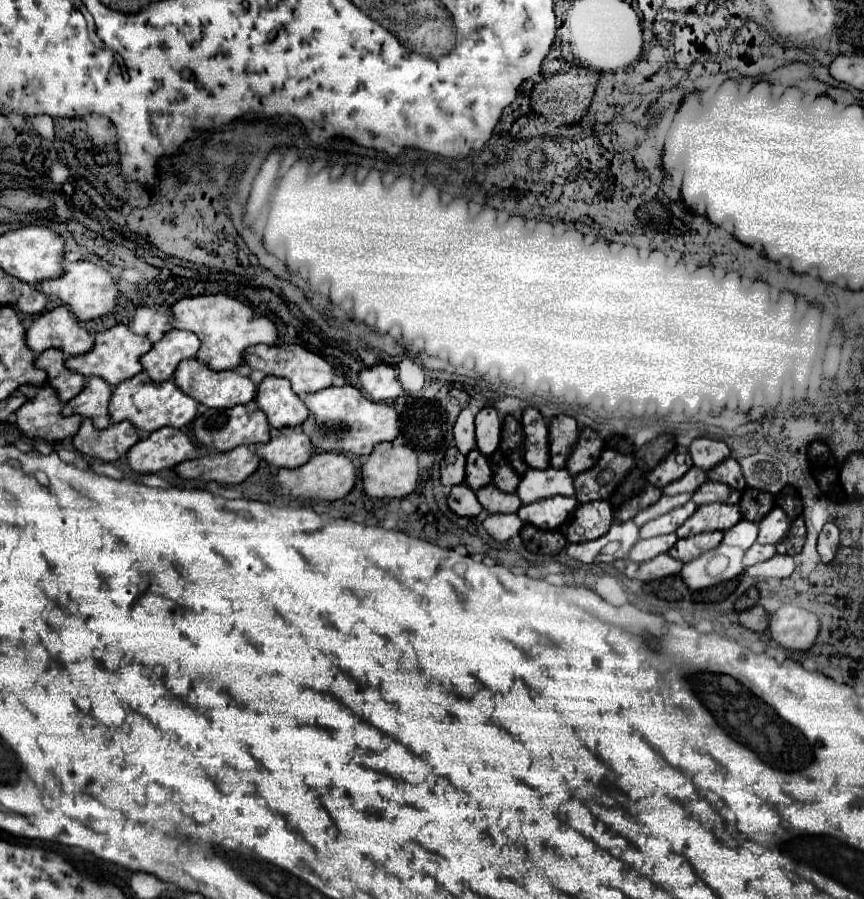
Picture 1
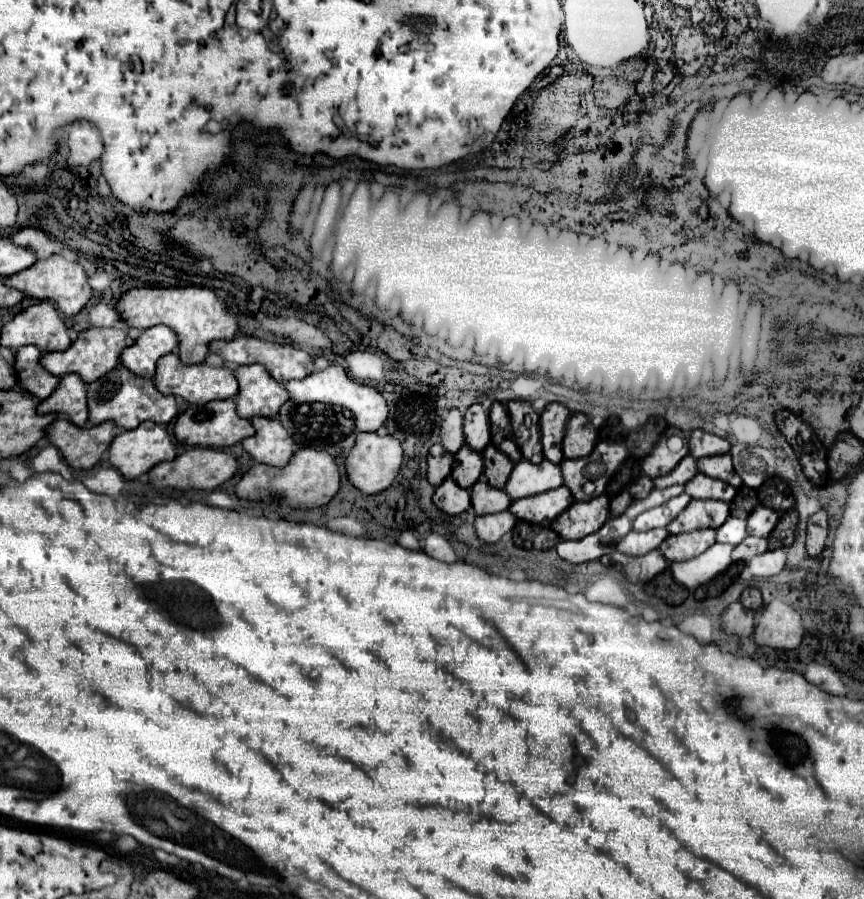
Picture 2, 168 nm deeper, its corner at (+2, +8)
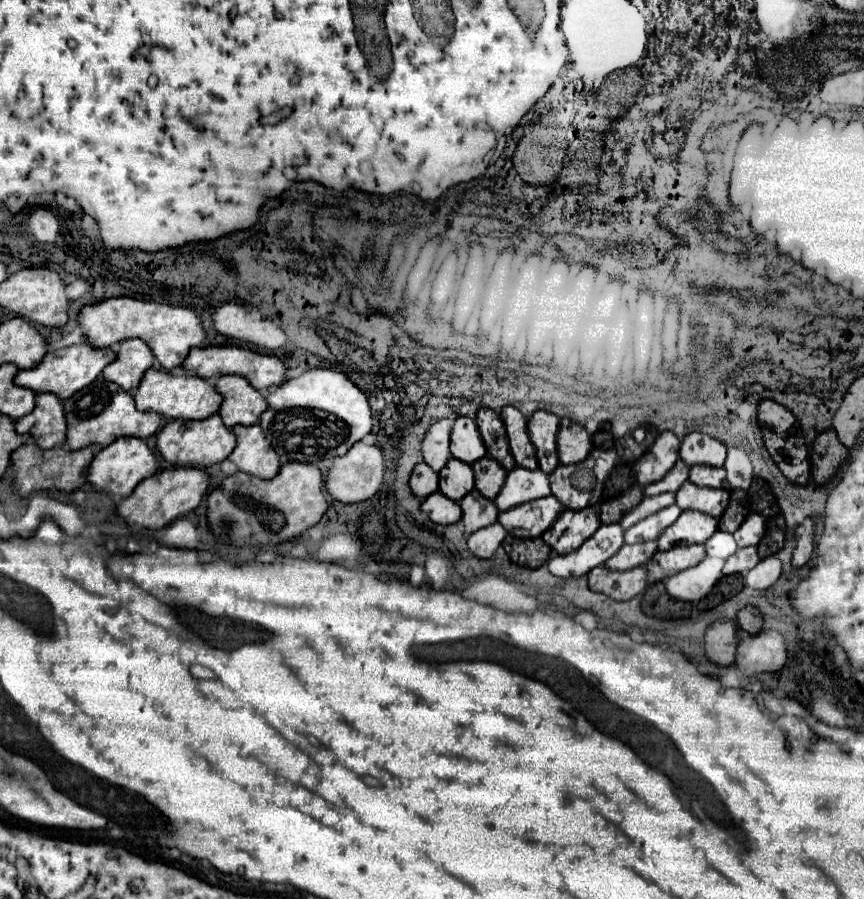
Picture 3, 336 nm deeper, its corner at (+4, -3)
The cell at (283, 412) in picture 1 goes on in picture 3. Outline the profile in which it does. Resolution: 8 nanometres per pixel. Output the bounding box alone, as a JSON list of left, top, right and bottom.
[214,375,266,427]

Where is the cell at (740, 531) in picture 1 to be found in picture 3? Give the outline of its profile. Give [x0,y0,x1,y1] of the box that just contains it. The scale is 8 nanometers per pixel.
[704,531,738,559]

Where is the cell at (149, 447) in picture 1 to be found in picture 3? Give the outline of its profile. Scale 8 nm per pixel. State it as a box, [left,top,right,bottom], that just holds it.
[88,437,158,497]

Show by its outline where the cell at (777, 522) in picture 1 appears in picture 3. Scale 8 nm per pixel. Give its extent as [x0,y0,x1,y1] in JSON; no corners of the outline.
[734,513,766,547]

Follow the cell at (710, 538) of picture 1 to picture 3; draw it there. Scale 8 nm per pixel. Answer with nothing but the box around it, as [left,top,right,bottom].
[646,545,704,583]

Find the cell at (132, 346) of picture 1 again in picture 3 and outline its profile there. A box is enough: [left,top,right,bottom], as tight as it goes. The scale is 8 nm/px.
[14,343,114,399]

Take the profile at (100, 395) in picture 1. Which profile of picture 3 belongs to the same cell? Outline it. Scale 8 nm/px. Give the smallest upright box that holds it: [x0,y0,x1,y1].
[16,393,66,449]

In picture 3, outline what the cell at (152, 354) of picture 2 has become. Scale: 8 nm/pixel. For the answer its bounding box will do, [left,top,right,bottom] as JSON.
[102,339,152,393]

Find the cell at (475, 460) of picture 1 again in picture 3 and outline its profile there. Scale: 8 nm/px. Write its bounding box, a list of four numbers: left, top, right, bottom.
[438,459,474,501]

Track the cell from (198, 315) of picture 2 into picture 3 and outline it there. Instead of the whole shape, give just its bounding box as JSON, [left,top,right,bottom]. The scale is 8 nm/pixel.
[78,297,204,369]

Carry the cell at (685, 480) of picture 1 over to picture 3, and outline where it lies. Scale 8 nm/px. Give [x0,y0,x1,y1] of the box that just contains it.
[644,459,690,497]

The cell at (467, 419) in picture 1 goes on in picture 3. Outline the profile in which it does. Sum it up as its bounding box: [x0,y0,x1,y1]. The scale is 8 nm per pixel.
[422,419,452,473]

